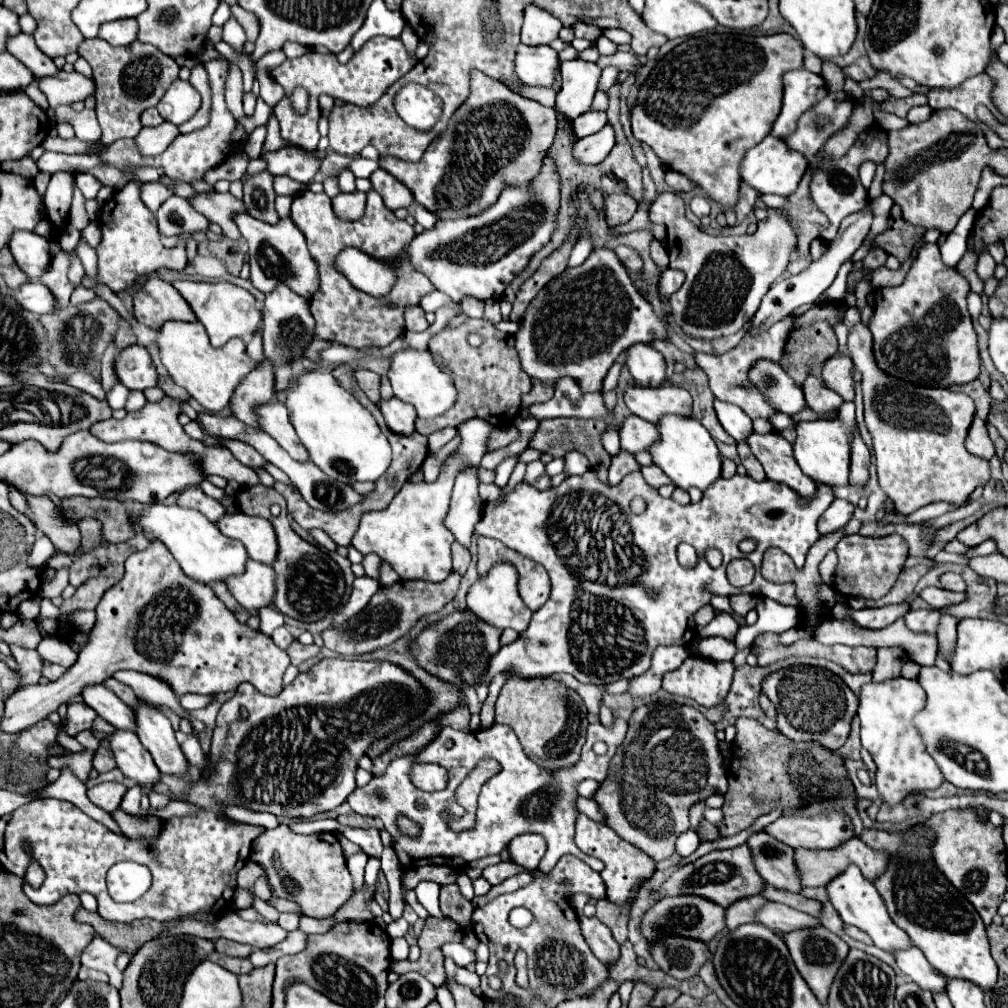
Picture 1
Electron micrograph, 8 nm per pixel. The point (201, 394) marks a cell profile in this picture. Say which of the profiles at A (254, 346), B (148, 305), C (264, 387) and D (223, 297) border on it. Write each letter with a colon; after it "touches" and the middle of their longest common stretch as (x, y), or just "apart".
A: touches (247, 353)
B: touches (176, 319)
C: touches (239, 383)
D: touches (209, 338)

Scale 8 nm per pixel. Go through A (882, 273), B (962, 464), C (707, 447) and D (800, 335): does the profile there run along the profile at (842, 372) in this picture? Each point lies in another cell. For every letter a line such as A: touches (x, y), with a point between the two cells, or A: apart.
A: apart
B: touches (851, 361)
C: apart
D: touches (828, 359)

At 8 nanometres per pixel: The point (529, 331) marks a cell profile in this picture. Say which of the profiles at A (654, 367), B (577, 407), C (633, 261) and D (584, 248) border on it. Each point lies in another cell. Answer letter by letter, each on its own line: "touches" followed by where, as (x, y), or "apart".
A: touches (636, 343)
B: touches (577, 383)
C: touches (619, 259)
D: touches (583, 262)

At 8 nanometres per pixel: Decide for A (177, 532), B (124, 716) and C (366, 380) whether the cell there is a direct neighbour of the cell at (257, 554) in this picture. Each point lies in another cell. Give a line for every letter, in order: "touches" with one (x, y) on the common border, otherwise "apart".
A: touches (233, 539)
B: apart
C: apart

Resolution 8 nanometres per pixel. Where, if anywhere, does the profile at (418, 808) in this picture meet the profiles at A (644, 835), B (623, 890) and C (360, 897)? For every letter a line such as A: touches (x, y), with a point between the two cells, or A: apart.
A: touches (614, 753)
B: touches (584, 851)
C: apart

